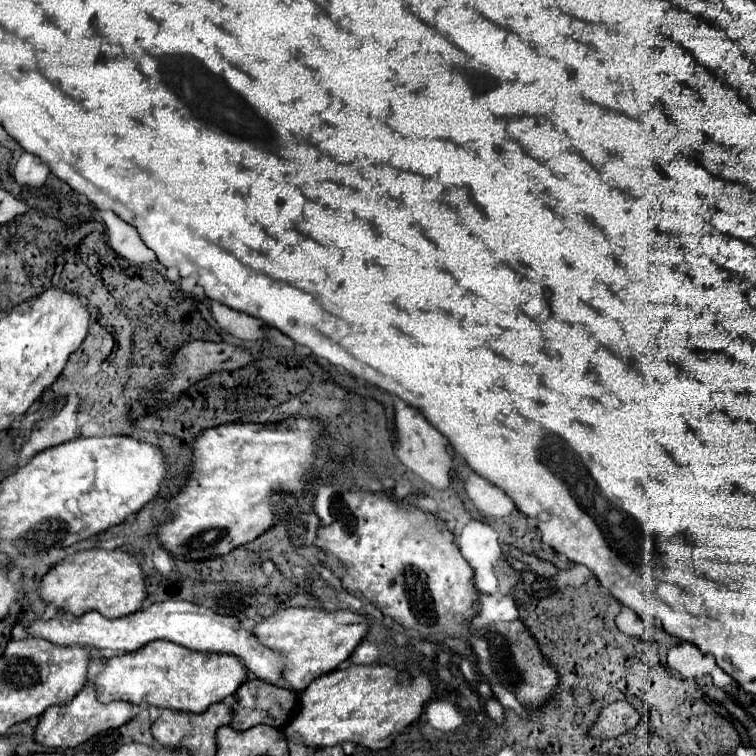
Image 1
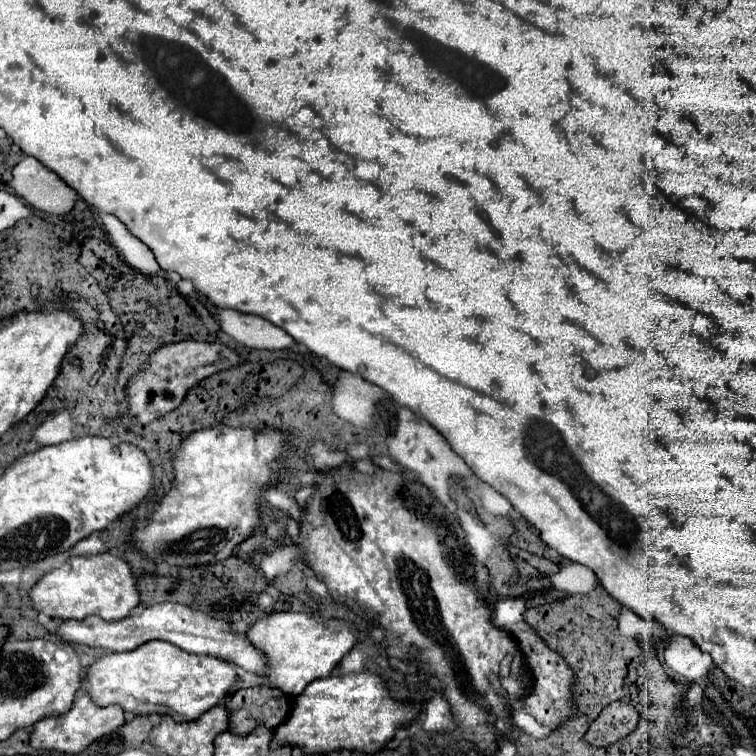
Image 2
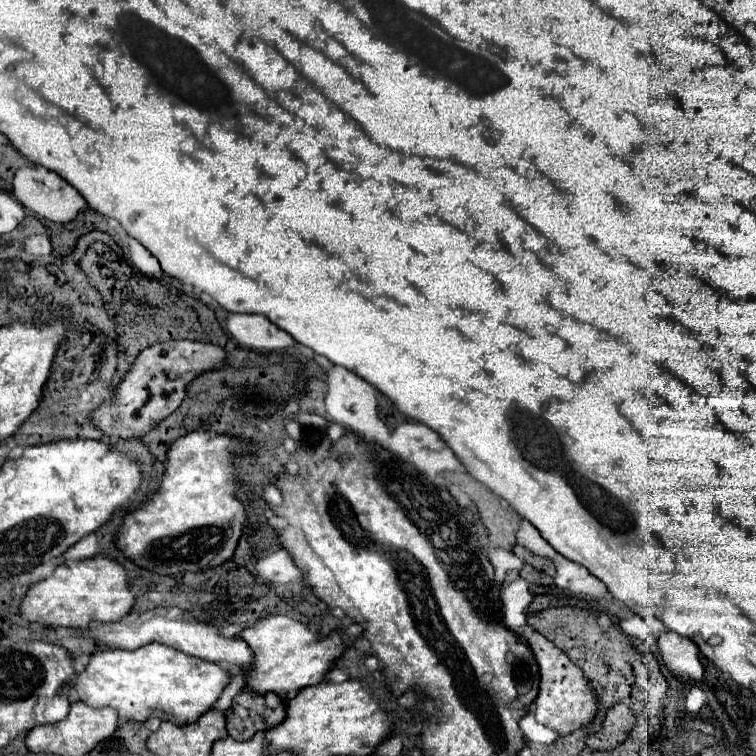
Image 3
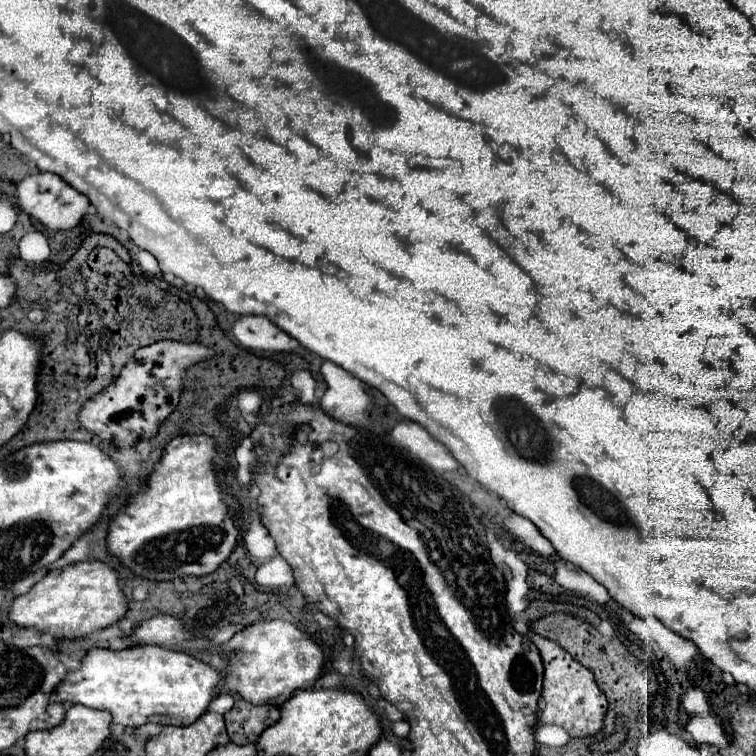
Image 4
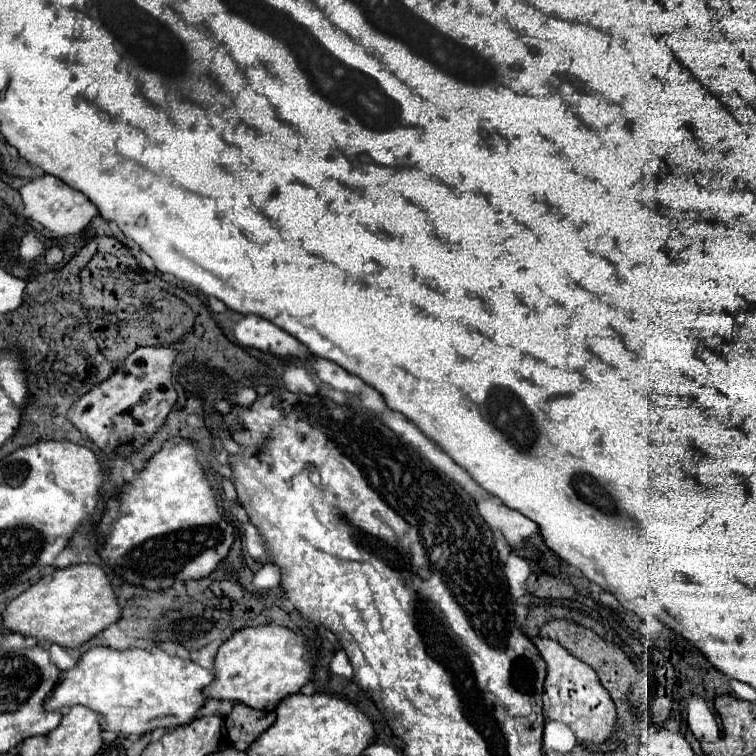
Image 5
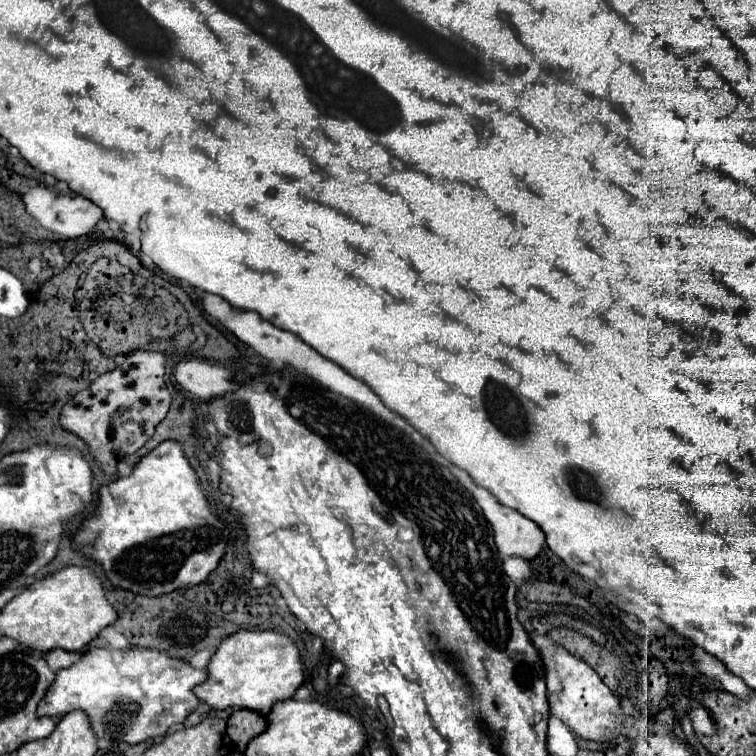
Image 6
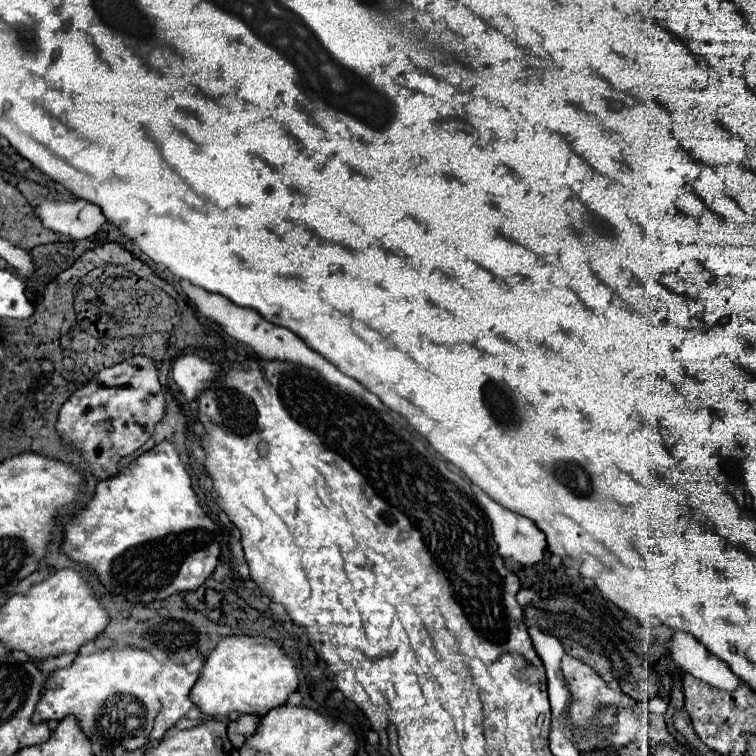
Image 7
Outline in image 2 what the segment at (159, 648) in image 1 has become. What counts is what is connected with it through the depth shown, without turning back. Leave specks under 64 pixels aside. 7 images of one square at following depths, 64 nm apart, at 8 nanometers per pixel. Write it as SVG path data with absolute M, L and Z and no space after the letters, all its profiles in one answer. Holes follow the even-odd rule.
M152 640L132 652L112 652L98 658L86 672L86 694L96 706L118 704L136 716L166 714L176 722L196 720L216 706L234 684L236 672L230 662L188 654L168 642Z

